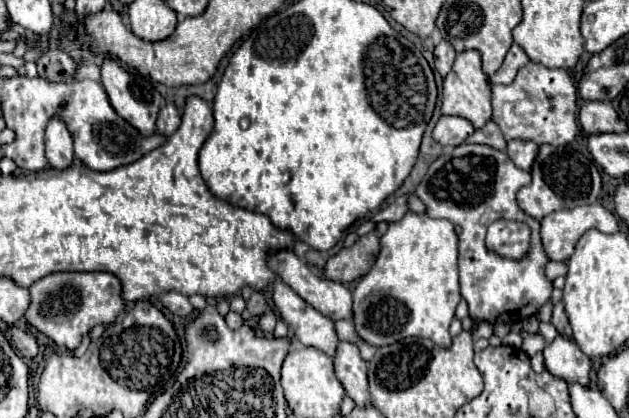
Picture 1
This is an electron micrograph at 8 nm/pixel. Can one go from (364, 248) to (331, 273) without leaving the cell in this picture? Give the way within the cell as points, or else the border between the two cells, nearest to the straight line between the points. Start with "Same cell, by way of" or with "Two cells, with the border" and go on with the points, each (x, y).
Same cell, by way of (331, 269)

